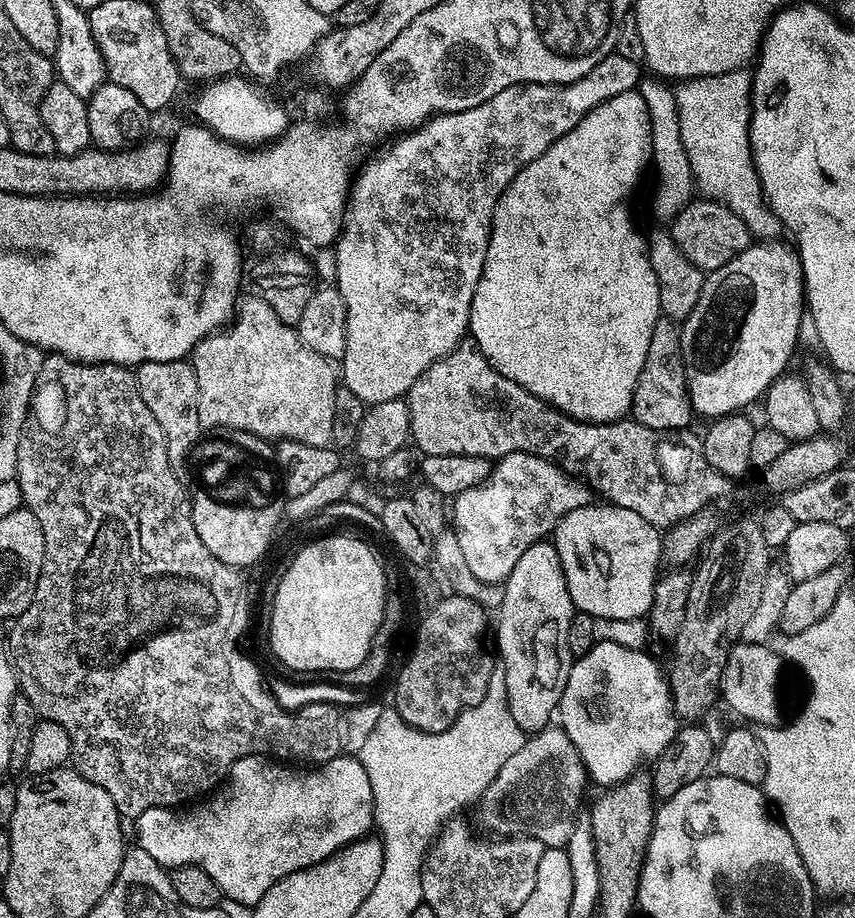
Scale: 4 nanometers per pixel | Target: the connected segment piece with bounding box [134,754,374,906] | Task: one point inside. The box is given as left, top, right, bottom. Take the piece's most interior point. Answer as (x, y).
(267, 821)

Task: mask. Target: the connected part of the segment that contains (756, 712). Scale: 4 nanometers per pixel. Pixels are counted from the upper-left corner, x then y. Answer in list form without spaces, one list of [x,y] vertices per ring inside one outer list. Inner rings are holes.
[[[733,643],[722,670],[719,695],[744,719],[741,721],[753,720],[756,726],[772,726],[781,719],[780,696],[776,693],[780,664],[781,657],[768,644]]]

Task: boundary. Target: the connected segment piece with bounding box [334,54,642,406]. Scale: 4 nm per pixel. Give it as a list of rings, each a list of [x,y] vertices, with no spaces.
[[[618,55],[607,56],[602,58],[602,62],[598,66],[594,66],[594,70],[590,70],[590,74],[586,74],[582,78],[578,78],[574,82],[569,84],[515,84],[510,86],[506,90],[502,90],[502,94],[498,94],[494,98],[490,98],[486,102],[482,102],[482,106],[474,106],[470,110],[465,112],[445,112],[442,116],[434,116],[432,119],[427,120],[426,123],[420,125],[419,128],[413,128],[411,132],[405,132],[397,135],[389,148],[384,148],[364,169],[355,173],[352,181],[352,187],[348,194],[348,207],[344,209],[344,226],[340,230],[340,236],[336,240],[334,245],[334,253],[336,252],[336,280],[334,280],[335,287],[340,289],[342,298],[346,302],[346,330],[348,331],[348,337],[346,338],[346,350],[344,351],[344,358],[342,361],[342,384],[343,387],[354,390],[354,394],[358,394],[358,398],[366,406],[375,406],[378,404],[385,404],[391,400],[399,400],[407,397],[410,386],[414,386],[414,382],[418,382],[418,378],[424,371],[434,363],[435,360],[440,360],[448,353],[453,352],[454,349],[461,343],[460,340],[469,331],[468,319],[470,318],[470,310],[472,309],[472,299],[476,293],[476,287],[478,282],[482,278],[484,273],[484,263],[486,262],[486,250],[488,249],[488,243],[492,237],[492,211],[496,209],[496,203],[498,198],[502,198],[502,194],[506,190],[506,186],[510,186],[510,182],[518,173],[521,172],[530,162],[534,162],[534,158],[538,158],[547,150],[554,142],[558,142],[558,138],[562,138],[562,134],[570,134],[570,130],[574,130],[574,126],[578,126],[578,122],[582,122],[582,118],[586,118],[586,114],[590,114],[590,110],[594,110],[594,106],[598,106],[602,102],[606,102],[610,98],[618,98],[618,94],[626,94],[633,91],[640,84],[642,80],[642,68],[640,64],[630,62],[630,58],[622,58]]]

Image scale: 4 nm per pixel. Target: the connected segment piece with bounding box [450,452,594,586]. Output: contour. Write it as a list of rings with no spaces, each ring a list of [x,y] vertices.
[[[525,452],[506,454],[501,460],[495,461],[491,474],[482,483],[458,494],[450,504],[450,524],[469,576],[480,580],[485,586],[503,585],[510,570],[514,570],[518,563],[518,558],[522,558],[530,546],[551,537],[556,531],[556,524],[566,514],[570,514],[570,510],[578,510],[593,503],[593,500],[594,493],[585,481],[568,475],[549,460]]]

